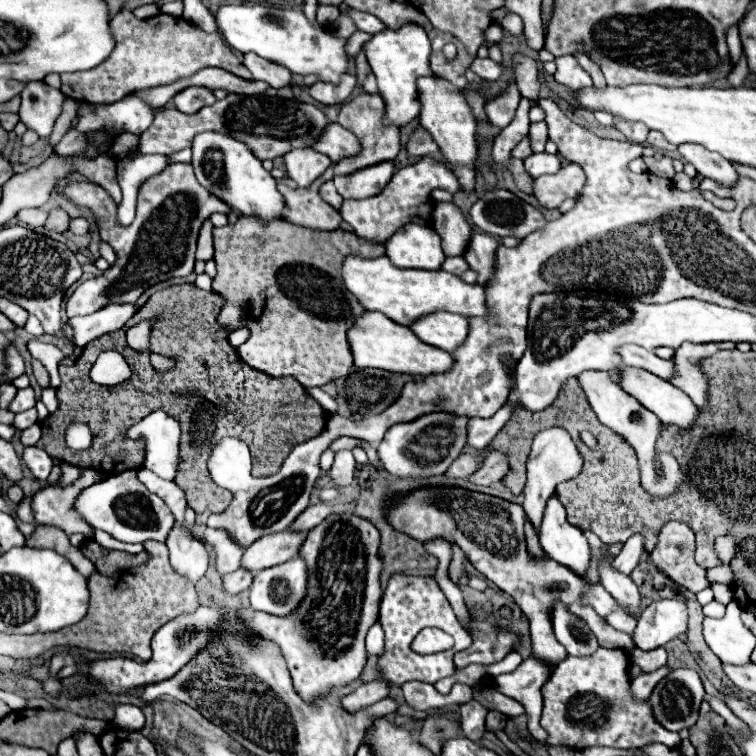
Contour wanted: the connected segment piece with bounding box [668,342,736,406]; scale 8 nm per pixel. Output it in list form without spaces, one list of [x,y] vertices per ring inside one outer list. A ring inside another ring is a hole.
[[[684,342],[680,348],[674,352],[674,372],[668,378],[676,388],[686,392],[696,406],[706,404],[708,398],[708,384],[706,376],[700,372],[698,364],[702,358],[718,352],[718,350],[732,350],[736,344],[734,342],[716,342],[716,344],[692,344]]]

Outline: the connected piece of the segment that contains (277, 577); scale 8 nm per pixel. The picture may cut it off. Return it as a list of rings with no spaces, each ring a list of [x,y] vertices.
[[[296,556],[284,564],[262,570],[250,586],[250,608],[274,616],[290,616],[308,590],[308,568]]]

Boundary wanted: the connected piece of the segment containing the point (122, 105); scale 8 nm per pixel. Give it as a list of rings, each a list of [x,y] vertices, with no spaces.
[[[134,94],[120,100],[118,104],[96,106],[94,112],[88,112],[86,104],[82,102],[78,112],[84,112],[84,116],[76,122],[76,130],[84,132],[84,134],[88,130],[100,130],[100,128],[142,134],[154,120],[154,112]]]

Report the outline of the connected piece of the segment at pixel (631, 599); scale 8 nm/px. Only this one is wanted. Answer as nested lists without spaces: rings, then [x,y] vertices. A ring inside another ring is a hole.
[[[610,560],[600,562],[600,584],[606,588],[606,592],[630,614],[640,614],[640,594],[636,584],[630,580],[630,576],[620,576],[618,572],[612,572]]]

